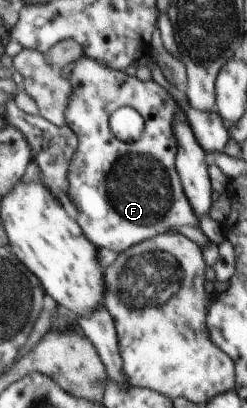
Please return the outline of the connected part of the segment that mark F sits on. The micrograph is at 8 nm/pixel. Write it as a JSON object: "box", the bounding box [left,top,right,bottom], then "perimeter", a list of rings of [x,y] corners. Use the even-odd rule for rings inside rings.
{"box":[67,56,201,254],"perimeter":[[[85,56],[76,62],[69,77],[74,87],[74,95],[68,109],[67,124],[72,127],[73,134],[77,134],[80,139],[80,148],[72,152],[72,164],[67,170],[70,179],[69,199],[77,207],[77,221],[85,235],[98,248],[105,247],[120,254],[142,241],[169,233],[169,229],[173,227],[201,227],[196,211],[185,193],[180,171],[177,171],[179,140],[174,129],[176,115],[180,109],[173,95],[157,81],[141,81],[139,77],[127,75],[127,72],[109,66],[105,67],[101,65],[101,61]],[[123,106],[137,109],[145,118],[146,128],[139,141],[124,142],[112,132],[111,116]]]}

